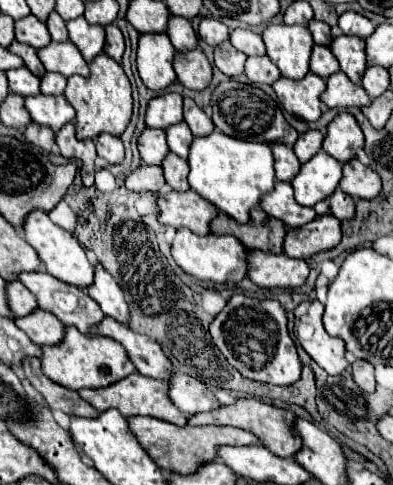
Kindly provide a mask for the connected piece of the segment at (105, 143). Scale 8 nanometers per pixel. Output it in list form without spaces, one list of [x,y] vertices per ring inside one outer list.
[[[99,134],[95,140],[97,154],[105,158],[109,164],[119,164],[123,160],[123,142],[111,134]]]

